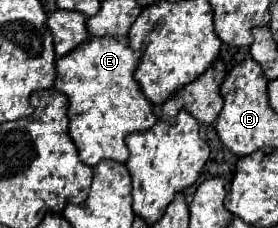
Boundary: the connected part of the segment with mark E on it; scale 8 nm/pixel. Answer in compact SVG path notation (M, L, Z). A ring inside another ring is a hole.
M88 38L72 54L66 54L64 58L56 60L56 82L54 88L62 92L68 98L68 118L70 118L70 136L78 148L80 160L88 166L96 166L100 160L116 160L126 162L128 160L128 146L124 142L126 134L148 130L156 122L156 108L146 100L142 94L138 82L134 80L134 70L138 64L140 54L134 52L124 40L120 38Z

